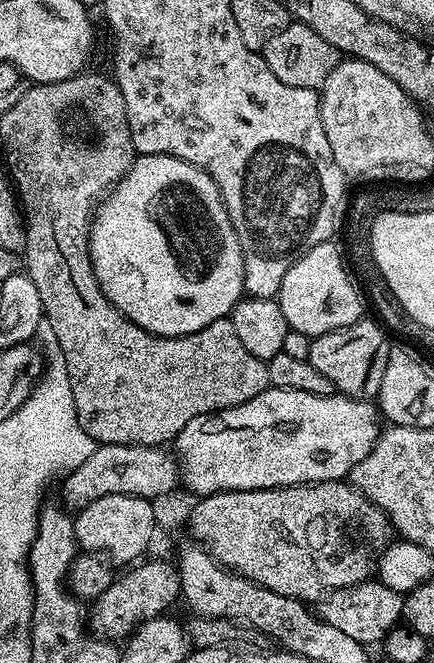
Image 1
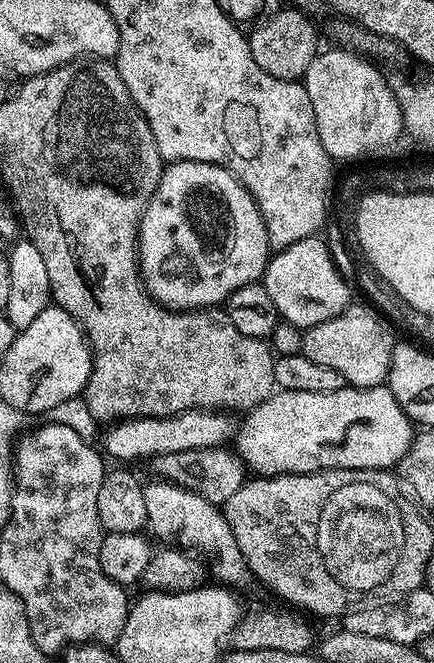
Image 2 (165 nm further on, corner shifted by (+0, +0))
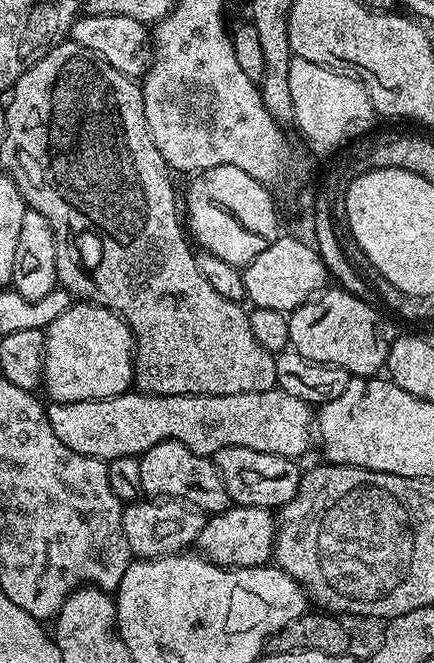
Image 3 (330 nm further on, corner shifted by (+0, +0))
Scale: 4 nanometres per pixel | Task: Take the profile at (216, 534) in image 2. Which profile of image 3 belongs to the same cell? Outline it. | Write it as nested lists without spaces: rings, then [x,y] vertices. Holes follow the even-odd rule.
[[[158,442],[158,446],[146,450],[139,457],[139,461],[142,466],[142,490],[145,497],[183,500],[185,504],[191,504],[205,514],[225,512],[230,507],[228,491],[215,463],[207,456],[194,454],[194,450],[182,446],[182,442]]]

